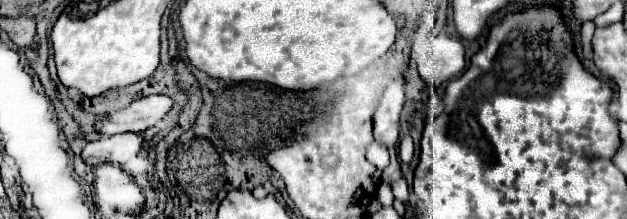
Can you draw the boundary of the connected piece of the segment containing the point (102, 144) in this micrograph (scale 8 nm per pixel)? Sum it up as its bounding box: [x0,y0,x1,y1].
[83,132,145,164]

